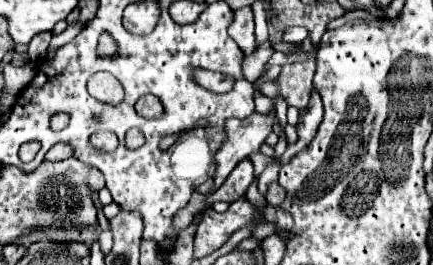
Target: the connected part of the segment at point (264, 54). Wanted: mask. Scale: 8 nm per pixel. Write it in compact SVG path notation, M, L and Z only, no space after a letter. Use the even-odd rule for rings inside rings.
M265 41L259 47L255 47L255 51L251 55L247 55L243 59L243 75L249 83L255 83L261 77L265 63L269 61L271 55L273 55L273 47L269 45L269 41Z

